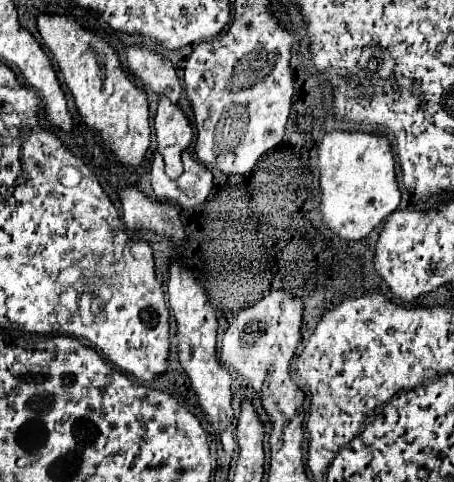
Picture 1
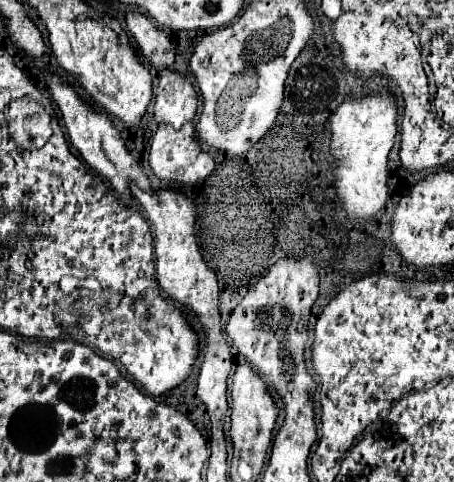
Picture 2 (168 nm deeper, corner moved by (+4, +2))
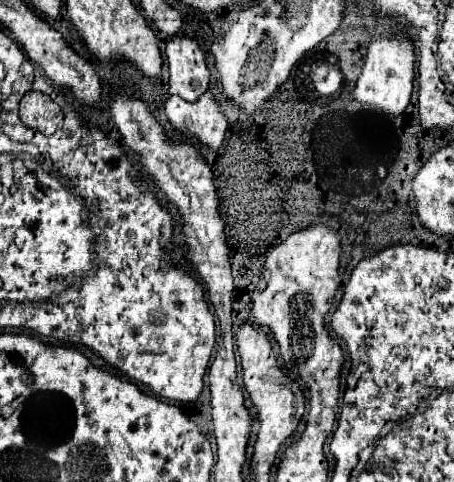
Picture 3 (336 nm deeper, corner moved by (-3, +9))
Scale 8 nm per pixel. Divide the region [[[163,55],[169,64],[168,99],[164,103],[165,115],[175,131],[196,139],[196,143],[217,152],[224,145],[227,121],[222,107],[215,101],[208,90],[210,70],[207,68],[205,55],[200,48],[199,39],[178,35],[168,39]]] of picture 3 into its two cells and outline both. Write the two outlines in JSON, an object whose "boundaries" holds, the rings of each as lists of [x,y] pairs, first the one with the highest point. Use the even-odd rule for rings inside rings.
{"boundaries":[[[[178,35],[165,42],[163,55],[170,73],[168,96],[177,95],[189,102],[199,100],[210,83],[210,70],[199,39]]],[[[209,90],[195,102],[168,96],[164,105],[165,115],[175,131],[193,137],[196,143],[215,152],[224,145],[228,124],[222,107]]]]}

